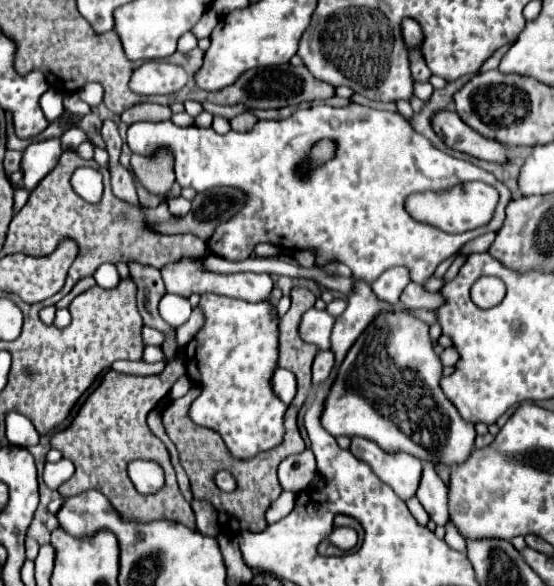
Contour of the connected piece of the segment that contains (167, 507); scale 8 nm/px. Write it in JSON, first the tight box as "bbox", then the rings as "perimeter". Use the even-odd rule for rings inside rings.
{"bbox":[51,356,195,528],"perimeter":[[[175,356],[167,362],[165,370],[155,376],[133,376],[109,370],[97,392],[91,392],[87,400],[81,404],[81,410],[73,418],[73,422],[51,436],[51,448],[63,452],[63,458],[69,458],[75,464],[75,474],[59,486],[61,496],[75,496],[85,490],[103,492],[115,510],[129,520],[173,520],[187,528],[195,528],[195,514],[191,514],[191,506],[185,502],[177,488],[175,472],[169,462],[169,452],[159,438],[155,438],[145,422],[147,414],[155,408],[155,404],[171,390],[175,380],[185,374],[185,362],[181,356]],[[133,460],[153,460],[165,472],[165,486],[155,494],[139,494],[133,488],[131,478],[127,476],[127,466]]]}

